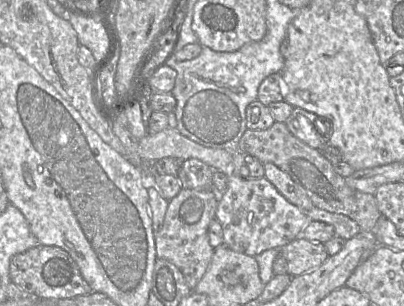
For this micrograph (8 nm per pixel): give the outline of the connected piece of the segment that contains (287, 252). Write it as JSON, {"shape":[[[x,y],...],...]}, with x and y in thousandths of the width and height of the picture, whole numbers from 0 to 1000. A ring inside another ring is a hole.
{"shape":[[[738,775],[698,807],[693,830],[710,853],[710,895],[720,905],[787,876],[814,840],[802,794],[772,791],[750,775]]]}

